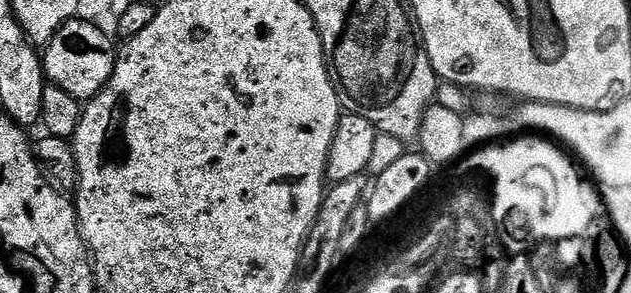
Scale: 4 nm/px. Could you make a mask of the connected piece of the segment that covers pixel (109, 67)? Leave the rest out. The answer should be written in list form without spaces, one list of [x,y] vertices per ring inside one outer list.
[[[76,17],[63,24],[43,47],[43,72],[46,80],[78,101],[92,99],[113,75],[115,47],[113,51],[108,37],[95,24],[85,23]]]

